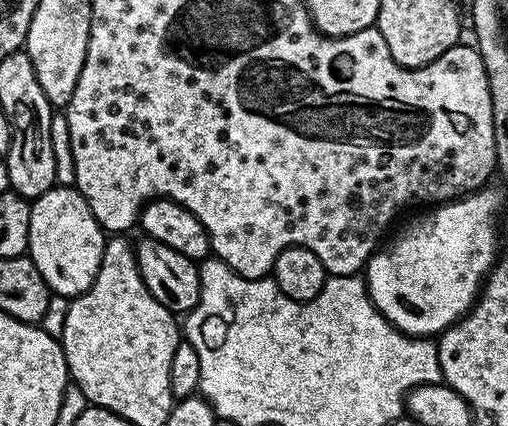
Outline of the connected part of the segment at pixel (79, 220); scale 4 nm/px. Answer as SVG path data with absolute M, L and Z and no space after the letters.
M54 187L43 195L39 195L29 206L29 247L27 256L35 263L39 275L47 283L47 287L56 296L77 297L85 293L95 283L95 275L99 271L99 263L103 259L107 234L101 224L91 215L91 207L87 207L87 199L75 187Z

